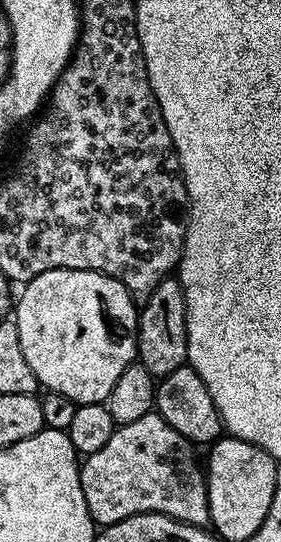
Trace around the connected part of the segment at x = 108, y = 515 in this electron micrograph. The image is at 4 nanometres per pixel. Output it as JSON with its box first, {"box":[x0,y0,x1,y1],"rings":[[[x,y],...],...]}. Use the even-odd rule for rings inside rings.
{"box":[80,411,208,526],"rings":[[[155,411],[147,412],[138,418],[138,422],[119,425],[110,442],[106,442],[102,450],[86,457],[80,465],[82,494],[93,521],[97,525],[107,526],[143,512],[157,512],[180,520],[183,524],[207,525],[208,482],[201,461],[200,464],[196,461],[195,451],[197,449],[192,441],[182,438],[182,434],[178,434],[178,430],[174,430],[174,426],[166,423]]]}

